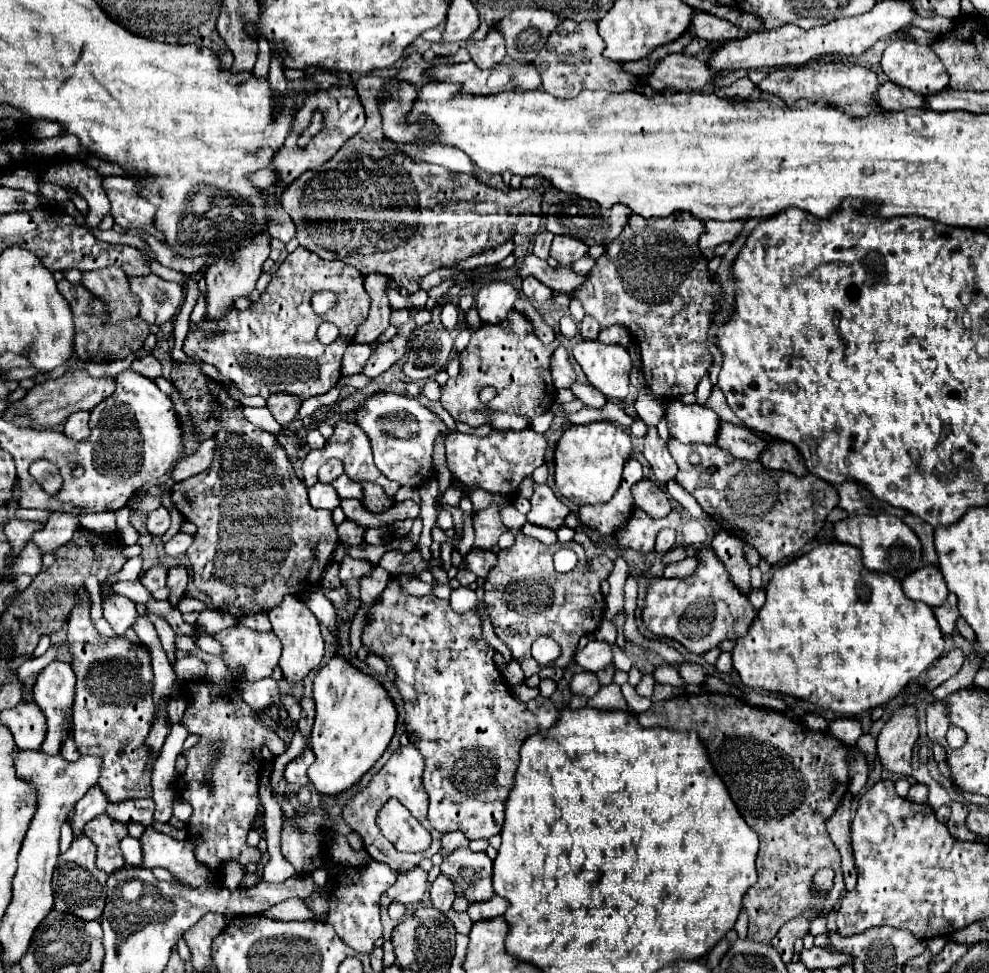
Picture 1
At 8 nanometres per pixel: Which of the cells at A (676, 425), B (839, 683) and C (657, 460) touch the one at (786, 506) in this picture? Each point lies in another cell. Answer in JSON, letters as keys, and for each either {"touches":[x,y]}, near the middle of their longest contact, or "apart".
{"A":{"touches":[691,443]},"B":{"touches":[787,561]},"C":{"touches":[672,458]}}

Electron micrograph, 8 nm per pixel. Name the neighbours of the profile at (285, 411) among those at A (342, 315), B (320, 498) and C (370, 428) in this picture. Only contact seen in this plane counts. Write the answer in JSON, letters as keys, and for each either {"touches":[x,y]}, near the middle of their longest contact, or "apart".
{"A":{"touches":[285,392]},"B":"apart","C":"apart"}

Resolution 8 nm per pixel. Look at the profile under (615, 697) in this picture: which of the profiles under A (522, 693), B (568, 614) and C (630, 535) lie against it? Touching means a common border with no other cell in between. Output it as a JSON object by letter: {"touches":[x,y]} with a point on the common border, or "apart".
{"A":"apart","B":"apart","C":"apart"}

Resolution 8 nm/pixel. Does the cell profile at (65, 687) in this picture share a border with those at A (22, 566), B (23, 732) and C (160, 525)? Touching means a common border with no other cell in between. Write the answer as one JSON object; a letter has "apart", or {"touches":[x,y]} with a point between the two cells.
{"A":"apart","B":{"touches":[46,721]},"C":"apart"}

